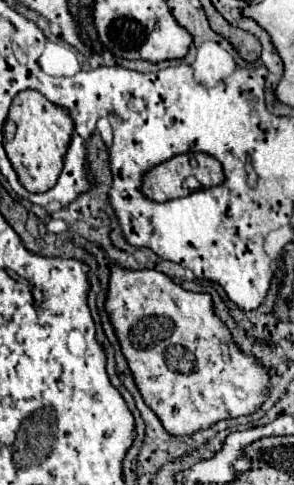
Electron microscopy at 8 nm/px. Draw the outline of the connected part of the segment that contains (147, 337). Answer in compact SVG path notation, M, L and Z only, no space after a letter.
M112 266L106 310L144 402L158 414L170 434L192 436L220 420L250 416L266 402L270 392L268 368L236 346L228 326L216 314L210 294L188 292L158 270L134 272Z

